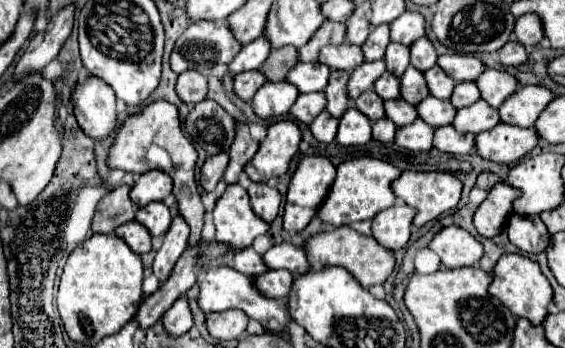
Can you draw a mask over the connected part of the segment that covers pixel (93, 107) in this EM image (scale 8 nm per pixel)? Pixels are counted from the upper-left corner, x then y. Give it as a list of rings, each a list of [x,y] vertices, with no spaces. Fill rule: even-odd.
[[[86,76],[84,80],[78,80],[70,100],[80,128],[90,138],[104,138],[118,126],[116,96],[100,78]]]

